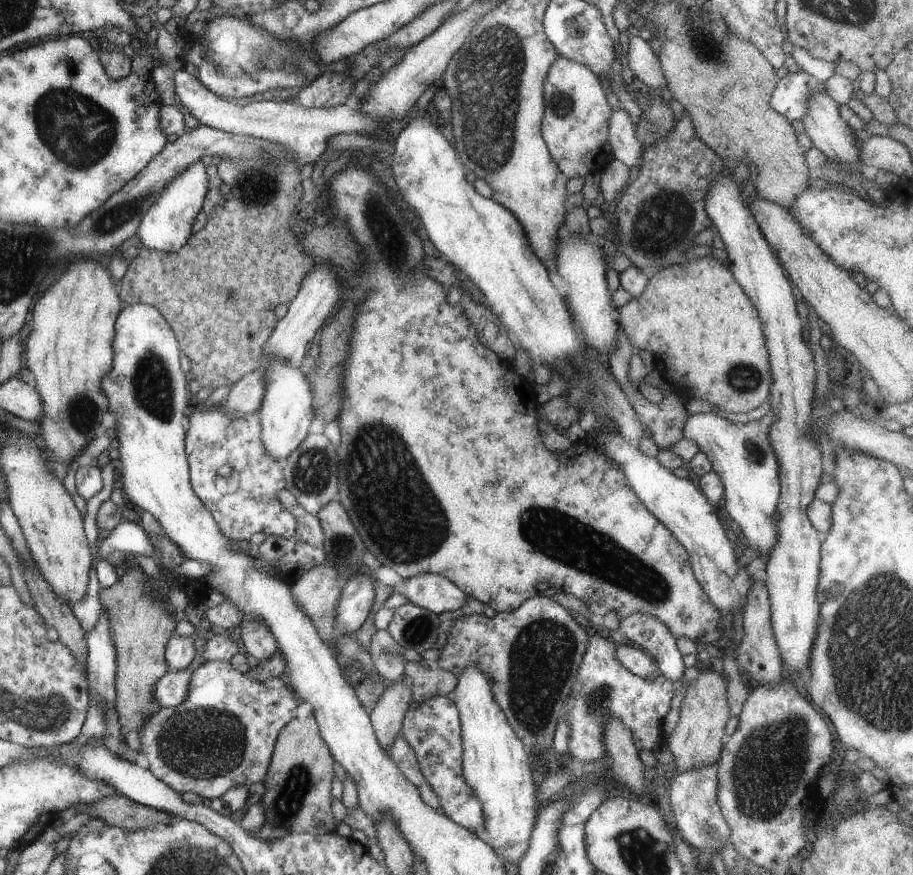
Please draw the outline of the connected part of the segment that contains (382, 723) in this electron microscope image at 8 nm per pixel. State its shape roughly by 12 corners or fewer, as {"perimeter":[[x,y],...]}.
{"perimeter":[[404,674],[386,687],[370,715],[386,751],[413,702]]}

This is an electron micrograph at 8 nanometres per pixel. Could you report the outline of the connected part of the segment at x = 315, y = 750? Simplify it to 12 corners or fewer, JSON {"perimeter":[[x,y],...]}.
{"perimeter":[[311,712],[278,735],[265,824],[343,831],[334,761]]}

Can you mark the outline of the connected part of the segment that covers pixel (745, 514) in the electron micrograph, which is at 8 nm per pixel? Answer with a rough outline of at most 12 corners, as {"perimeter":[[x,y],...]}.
{"perimeter":[[688,413],[748,546],[776,546],[780,463],[758,420]]}

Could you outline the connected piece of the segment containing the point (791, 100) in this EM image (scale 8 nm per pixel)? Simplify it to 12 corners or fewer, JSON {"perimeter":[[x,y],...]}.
{"perimeter":[[806,71],[777,79],[770,104],[788,120],[802,120],[812,90],[825,82]]}

